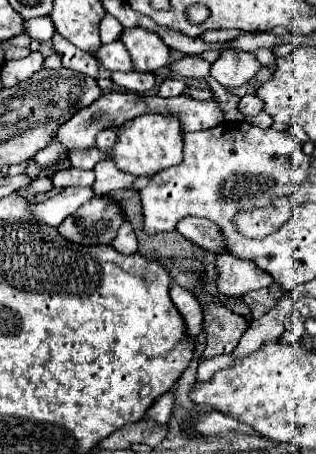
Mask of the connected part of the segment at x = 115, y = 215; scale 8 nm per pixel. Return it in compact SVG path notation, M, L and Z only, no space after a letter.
M95 197L69 215L69 219L65 219L57 231L63 239L77 245L109 245L123 221L125 217L115 201Z

